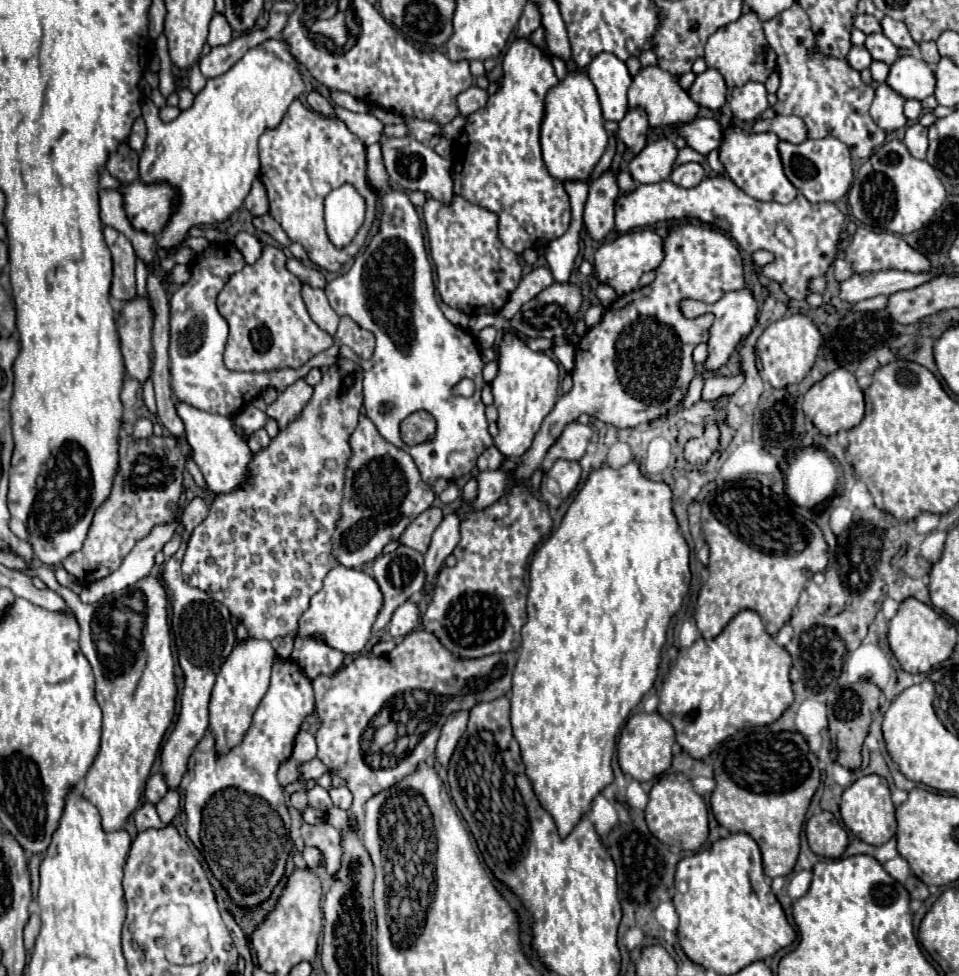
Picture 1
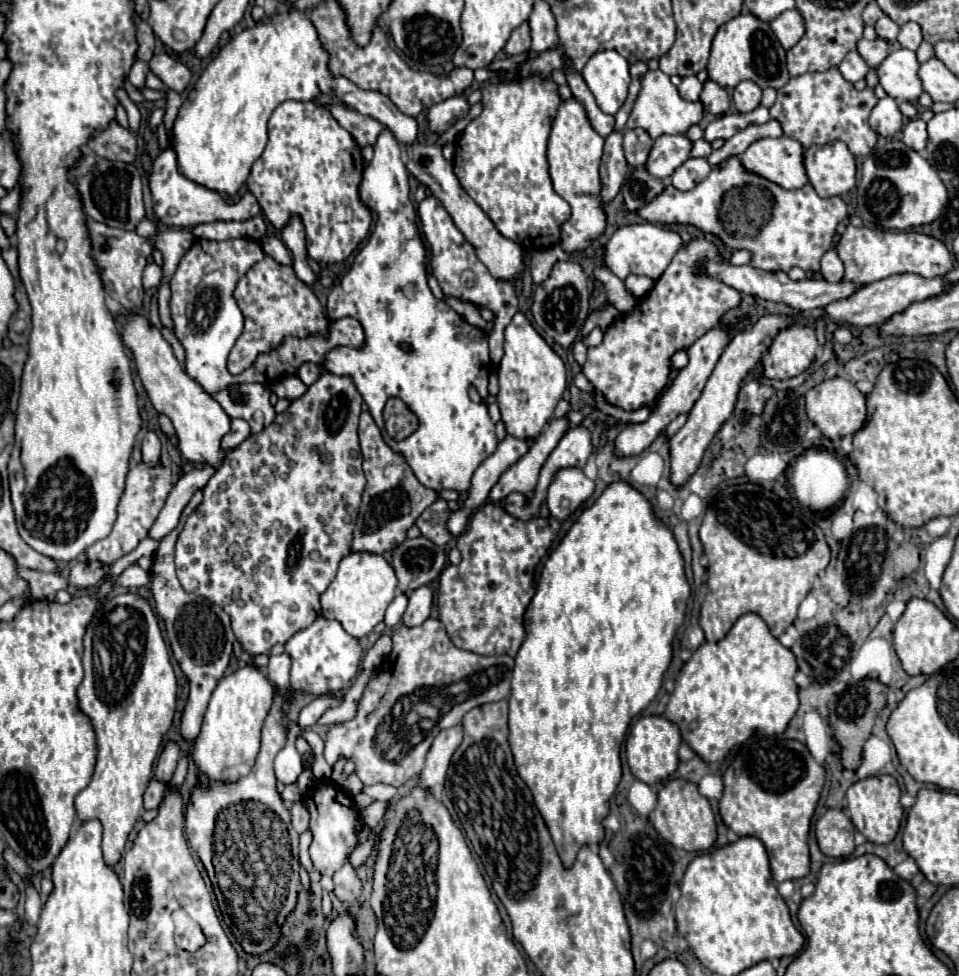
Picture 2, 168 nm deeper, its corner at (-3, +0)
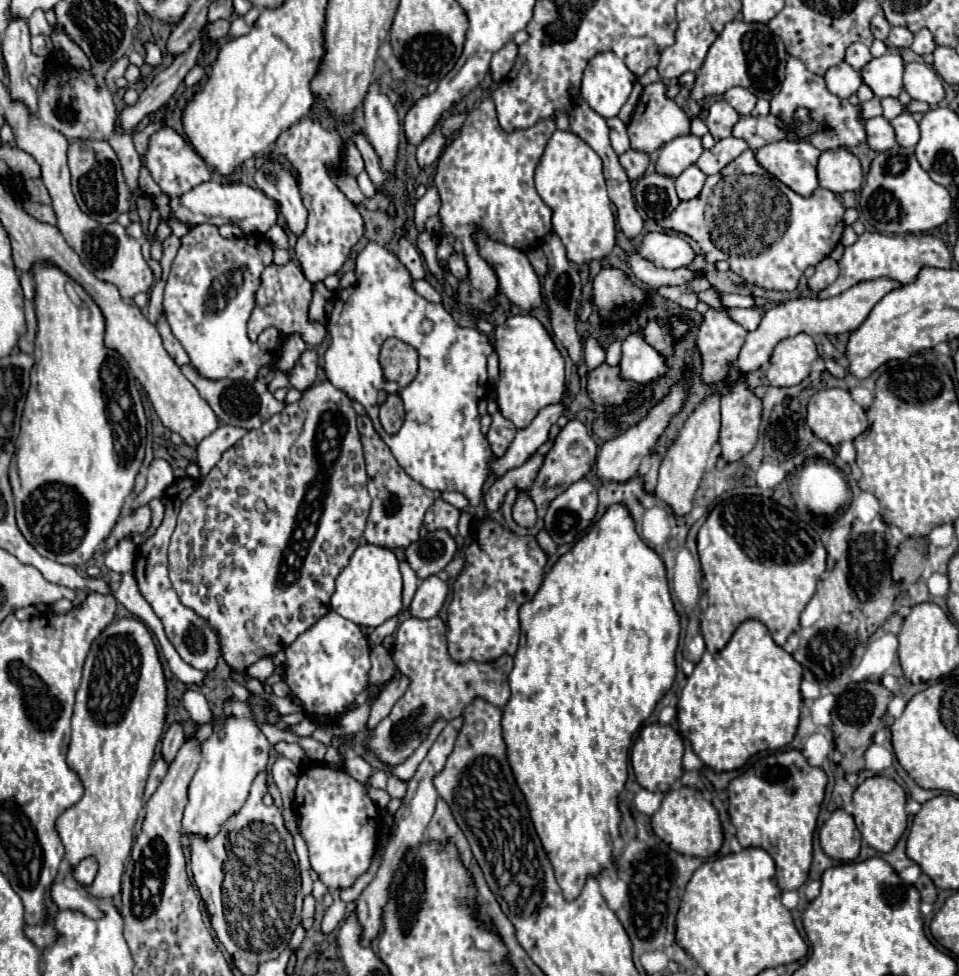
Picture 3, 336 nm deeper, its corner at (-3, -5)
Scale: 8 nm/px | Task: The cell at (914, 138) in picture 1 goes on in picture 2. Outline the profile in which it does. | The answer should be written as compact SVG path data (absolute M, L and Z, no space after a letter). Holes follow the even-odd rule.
M911 118L905 126L903 126L903 134L901 140L907 148L913 148L917 152L925 150L927 144L927 130L925 130L925 122L921 118Z

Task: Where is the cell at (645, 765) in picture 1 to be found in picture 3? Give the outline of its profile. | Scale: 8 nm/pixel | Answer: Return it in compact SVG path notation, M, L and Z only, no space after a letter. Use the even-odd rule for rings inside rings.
M647 723L639 731L639 737L635 739L631 749L631 765L635 771L637 783L649 791L667 793L671 785L683 775L683 765L681 765L683 749L685 749L683 739L679 737L679 733L675 733L675 729L661 723Z

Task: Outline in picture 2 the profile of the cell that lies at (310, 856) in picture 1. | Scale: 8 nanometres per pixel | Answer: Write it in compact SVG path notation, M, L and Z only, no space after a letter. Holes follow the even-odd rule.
M329 780L317 782L313 786L313 790L303 796L303 802L305 802L305 806L311 814L309 830L313 834L313 840L311 840L311 846L309 846L309 854L311 854L313 866L321 874L333 876L347 862L349 854L357 846L357 834L355 834L355 824L359 820L357 808L355 808L351 796Z

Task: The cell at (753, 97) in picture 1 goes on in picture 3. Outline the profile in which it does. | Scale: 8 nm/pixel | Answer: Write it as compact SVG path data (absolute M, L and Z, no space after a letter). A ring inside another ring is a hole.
M733 87L731 91L725 93L725 101L739 113L739 115L749 115L757 103L757 97L745 89L745 87Z

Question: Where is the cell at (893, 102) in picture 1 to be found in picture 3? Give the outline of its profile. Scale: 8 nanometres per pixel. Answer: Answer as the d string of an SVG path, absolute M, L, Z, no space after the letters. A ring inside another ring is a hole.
M883 115L869 119L865 123L865 131L867 131L867 145L875 151L889 151L897 143L895 129Z

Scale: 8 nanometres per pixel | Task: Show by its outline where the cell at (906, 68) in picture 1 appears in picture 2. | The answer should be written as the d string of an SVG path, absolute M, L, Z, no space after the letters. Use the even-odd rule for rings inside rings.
M907 48L889 52L887 58L875 68L883 90L895 100L909 100L909 102L915 102L923 92L917 70L919 62L915 58L915 52Z

